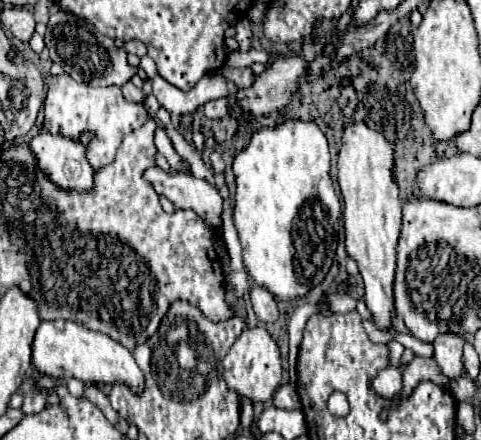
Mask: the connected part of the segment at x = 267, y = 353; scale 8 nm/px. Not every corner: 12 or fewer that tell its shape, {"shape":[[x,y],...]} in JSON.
{"shape":[[247,326],[223,360],[231,390],[267,402],[281,382],[279,346]]}

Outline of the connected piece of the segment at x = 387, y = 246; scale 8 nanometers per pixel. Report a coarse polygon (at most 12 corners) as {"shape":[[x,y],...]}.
{"shape":[[345,126],[345,248],[391,326],[401,198],[395,148]]}

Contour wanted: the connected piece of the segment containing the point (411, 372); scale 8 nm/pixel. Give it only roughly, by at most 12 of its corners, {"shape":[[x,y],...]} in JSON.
{"shape":[[415,358],[403,372],[403,390],[409,396],[419,380],[441,382],[433,358]]}

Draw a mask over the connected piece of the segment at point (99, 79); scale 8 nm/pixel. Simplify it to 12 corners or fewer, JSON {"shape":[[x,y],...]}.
{"shape":[[51,10],[45,46],[73,80],[123,86],[137,72],[89,22]]}

